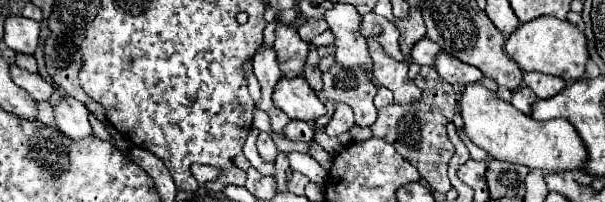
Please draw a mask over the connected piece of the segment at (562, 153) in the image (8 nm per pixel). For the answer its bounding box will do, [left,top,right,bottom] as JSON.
[459,84,587,172]

